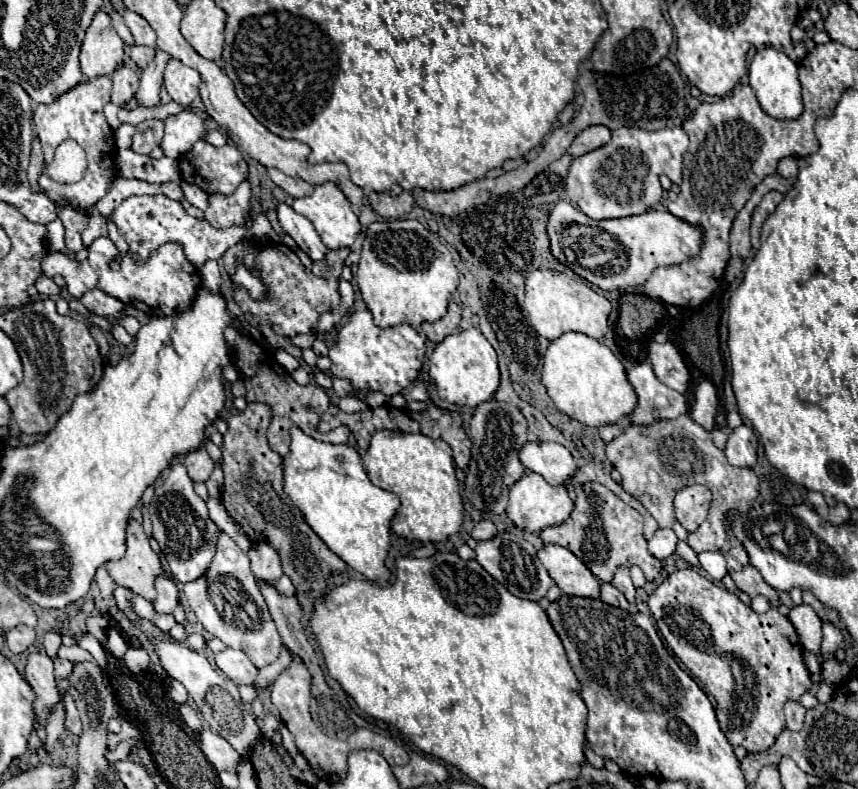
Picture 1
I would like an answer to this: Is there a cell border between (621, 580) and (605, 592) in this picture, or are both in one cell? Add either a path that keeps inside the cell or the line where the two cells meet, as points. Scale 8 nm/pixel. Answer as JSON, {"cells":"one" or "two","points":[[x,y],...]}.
{"cells":"two","points":[[611,582],[611,584],[614,585],[614,587],[616,587],[618,591],[621,591],[628,598],[628,601],[634,605]]}

